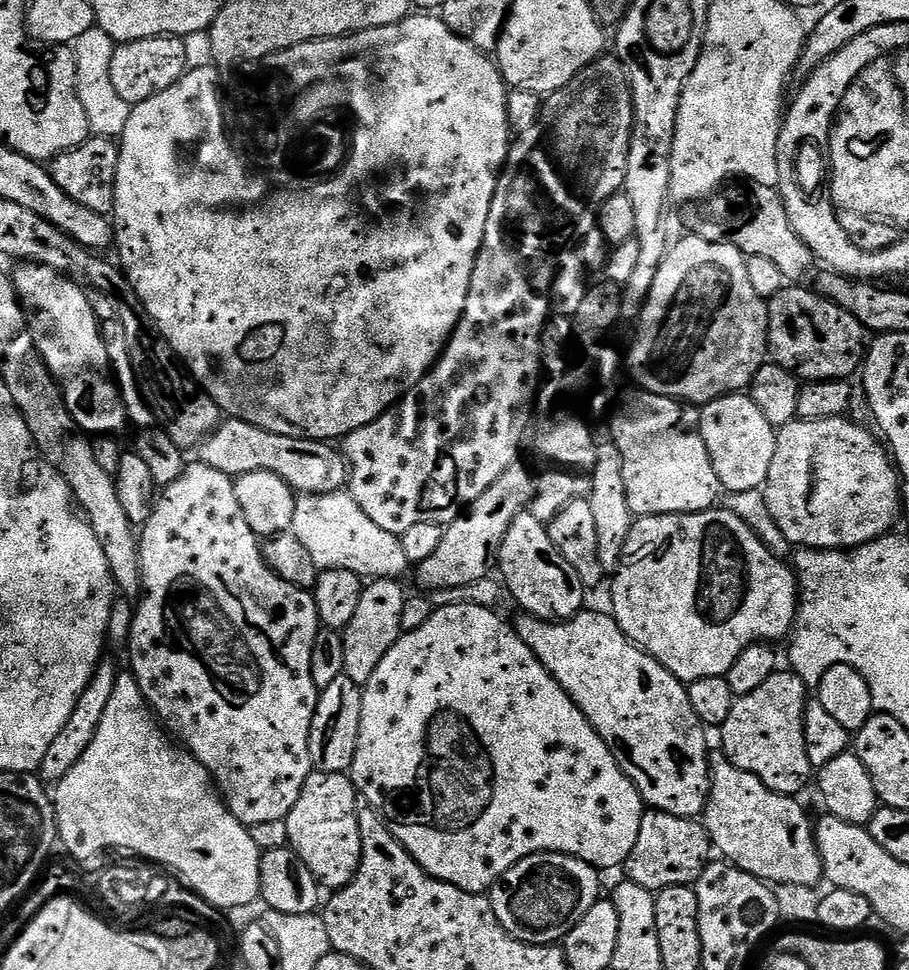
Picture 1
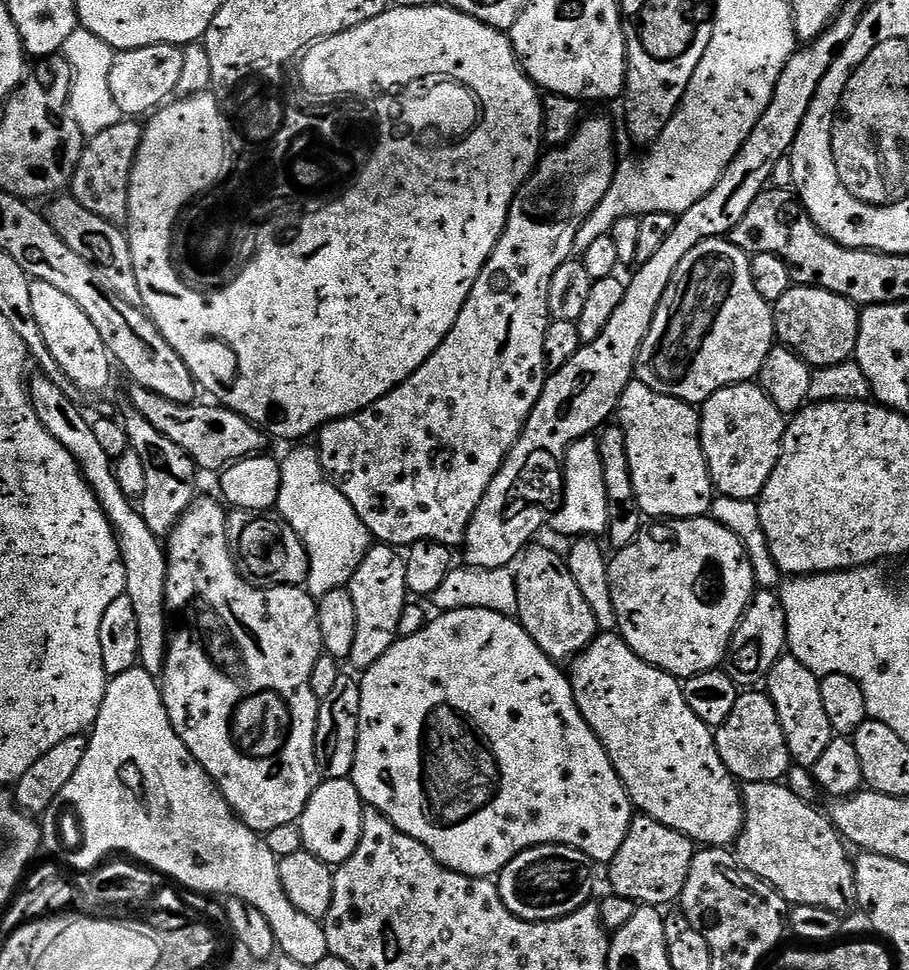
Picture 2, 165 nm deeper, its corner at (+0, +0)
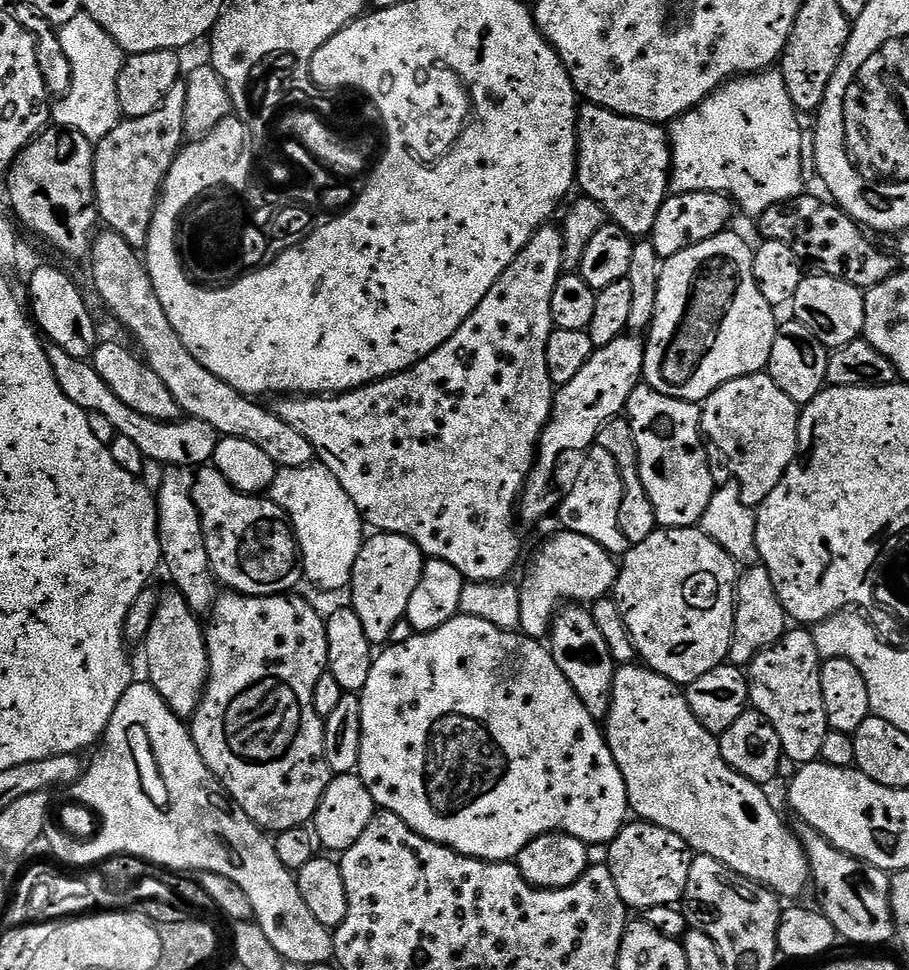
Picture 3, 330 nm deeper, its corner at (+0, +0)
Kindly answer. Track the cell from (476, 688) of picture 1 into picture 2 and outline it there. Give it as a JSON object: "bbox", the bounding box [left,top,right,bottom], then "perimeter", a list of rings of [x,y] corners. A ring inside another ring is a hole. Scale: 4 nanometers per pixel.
{"bbox":[351,609,634,878],"perimeter":[[[456,609],[453,612],[441,611],[435,618],[429,619],[422,630],[418,630],[418,634],[413,636],[400,636],[390,646],[390,650],[386,650],[386,654],[382,654],[382,658],[378,658],[378,662],[374,662],[374,666],[370,666],[359,677],[360,686],[360,737],[358,738],[358,746],[354,754],[354,766],[352,767],[351,782],[358,790],[358,794],[363,798],[365,805],[370,808],[376,808],[386,817],[395,828],[402,830],[402,834],[406,834],[410,838],[414,838],[418,842],[422,842],[422,846],[426,846],[426,850],[430,850],[430,854],[434,854],[434,858],[444,868],[454,870],[463,876],[479,876],[481,878],[492,878],[501,872],[514,857],[522,854],[528,848],[533,848],[539,844],[561,844],[562,846],[570,846],[574,850],[578,850],[582,854],[586,854],[597,865],[607,866],[612,863],[614,854],[618,854],[618,850],[622,850],[622,842],[626,842],[626,834],[632,825],[634,809],[632,800],[628,796],[628,791],[624,789],[624,783],[621,782],[620,776],[614,770],[614,766],[608,757],[608,751],[602,746],[600,739],[594,734],[594,730],[590,730],[590,726],[586,722],[586,718],[582,718],[582,714],[576,705],[576,699],[572,693],[572,681],[567,675],[560,673],[561,665],[557,661],[551,660],[540,647],[534,642],[534,638],[527,630],[520,625],[519,619],[513,618],[511,615],[495,613],[494,610],[484,609]]]}

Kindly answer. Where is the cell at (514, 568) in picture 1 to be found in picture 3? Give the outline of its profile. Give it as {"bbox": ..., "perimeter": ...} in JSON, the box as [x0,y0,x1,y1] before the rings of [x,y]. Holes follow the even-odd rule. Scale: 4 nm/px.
{"bbox":[550,606,618,722],"perimeter":[[[584,606],[561,607],[552,617],[551,638],[550,651],[554,662],[558,662],[558,670],[566,674],[566,682],[570,682],[574,694],[582,698],[582,706],[586,706],[598,722],[603,721],[610,710],[612,683],[618,665],[610,654],[610,646],[606,646],[606,638],[602,638],[598,625],[594,623],[591,611]]]}

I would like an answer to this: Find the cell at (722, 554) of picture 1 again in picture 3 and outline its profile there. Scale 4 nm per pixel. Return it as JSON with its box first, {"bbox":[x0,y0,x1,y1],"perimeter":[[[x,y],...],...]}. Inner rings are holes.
{"bbox":[614,527,738,686],"perimeter":[[[657,527],[646,542],[629,547],[618,567],[614,599],[632,635],[632,645],[647,667],[678,685],[687,686],[727,661],[736,617],[738,565],[714,538],[706,538],[699,527]]]}

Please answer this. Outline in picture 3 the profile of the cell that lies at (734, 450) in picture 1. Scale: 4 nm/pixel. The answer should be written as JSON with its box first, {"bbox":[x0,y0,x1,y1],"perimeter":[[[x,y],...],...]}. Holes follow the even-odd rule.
{"bbox":[700,371,802,509],"perimeter":[[[767,371],[755,372],[753,376],[734,378],[734,382],[726,382],[714,394],[710,394],[703,401],[700,414],[700,431],[708,450],[709,461],[717,469],[725,468],[731,479],[740,487],[740,497],[746,506],[755,509],[778,486],[784,472],[796,461],[796,454],[800,451],[800,414],[802,408],[774,382]]]}

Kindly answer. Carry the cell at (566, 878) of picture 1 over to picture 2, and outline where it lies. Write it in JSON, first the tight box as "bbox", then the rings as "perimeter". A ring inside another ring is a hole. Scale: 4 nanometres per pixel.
{"bbox":[498,844,595,922],"perimeter":[[[539,844],[518,854],[499,872],[498,887],[510,914],[523,920],[546,922],[574,914],[593,899],[595,870],[590,857],[570,846]]]}

